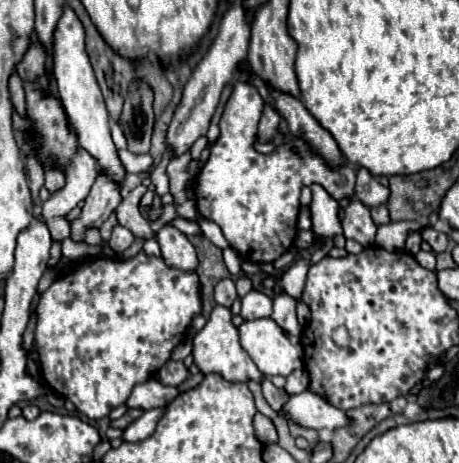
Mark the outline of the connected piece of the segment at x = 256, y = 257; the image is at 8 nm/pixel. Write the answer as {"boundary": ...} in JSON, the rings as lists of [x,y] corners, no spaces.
{"boundary":[[[286,136],[286,144],[272,154],[258,154],[252,146],[212,146],[210,158],[194,184],[196,206],[202,218],[216,222],[230,248],[254,264],[276,262],[296,240],[300,190],[304,184],[322,184],[334,198],[354,196],[356,172],[352,166],[332,170],[306,142]]]}

